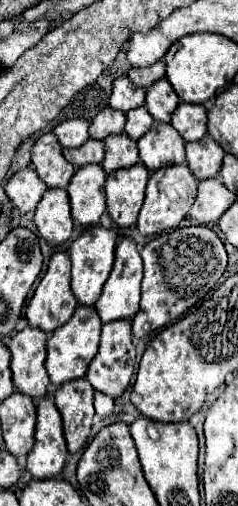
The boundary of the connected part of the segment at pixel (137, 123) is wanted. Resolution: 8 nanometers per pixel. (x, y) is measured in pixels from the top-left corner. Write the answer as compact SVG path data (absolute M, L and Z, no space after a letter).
M137 107L137 109L131 109L127 111L127 125L125 125L125 133L131 137L131 139L141 139L149 127L153 125L153 117L149 115L149 111L145 107Z

